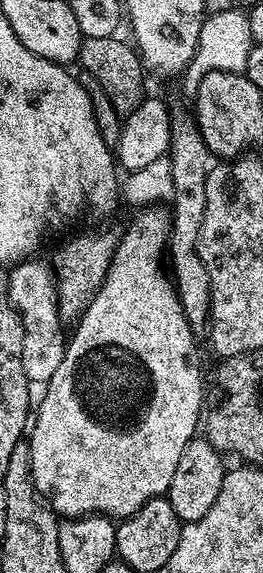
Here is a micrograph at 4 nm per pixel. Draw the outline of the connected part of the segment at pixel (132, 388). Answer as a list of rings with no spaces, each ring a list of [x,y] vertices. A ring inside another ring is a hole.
[[[147,206],[140,212],[143,213],[124,230],[123,236],[121,232],[118,237],[105,282],[74,325],[74,328],[76,327],[75,333],[72,336],[70,333],[69,339],[66,341],[61,366],[57,366],[53,378],[45,386],[44,392],[47,393],[44,394],[40,404],[38,401],[37,411],[34,413],[33,423],[29,428],[31,477],[35,487],[39,489],[40,493],[45,494],[50,503],[51,511],[63,518],[78,518],[96,514],[112,518],[132,516],[138,508],[145,506],[145,502],[149,502],[154,496],[163,496],[166,493],[169,482],[173,482],[173,473],[177,471],[177,462],[181,462],[181,454],[185,454],[185,446],[197,436],[197,427],[203,408],[203,405],[201,406],[203,402],[203,376],[199,373],[199,360],[195,357],[197,336],[192,331],[190,322],[186,320],[176,285],[165,267],[165,253],[168,251],[172,217],[169,215],[168,209],[163,206]]]

